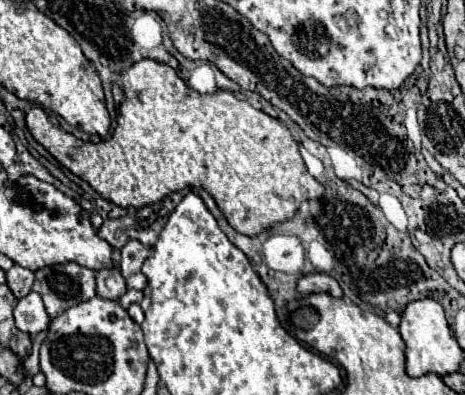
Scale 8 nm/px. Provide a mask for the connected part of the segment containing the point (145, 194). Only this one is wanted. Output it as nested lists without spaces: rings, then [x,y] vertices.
[[[146,58],[120,72],[112,93],[117,103],[118,126],[110,139],[98,144],[82,142],[62,128],[54,128],[40,106],[28,110],[26,126],[62,166],[86,180],[104,200],[110,200],[120,208],[142,208],[160,202],[168,194],[186,186],[204,188],[216,200],[234,230],[246,236],[256,236],[272,224],[294,218],[302,200],[314,200],[324,194],[324,186],[308,174],[298,152],[298,142],[292,138],[290,130],[280,120],[250,106],[246,100],[234,98],[232,92],[220,90],[214,94],[200,94],[186,86],[168,64]]]

